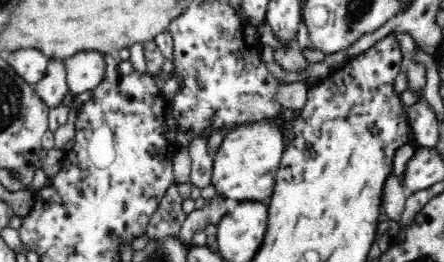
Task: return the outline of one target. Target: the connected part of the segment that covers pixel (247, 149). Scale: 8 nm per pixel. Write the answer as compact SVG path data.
M264 119L249 125L236 127L228 131L224 136L221 145L213 157L212 176L210 184L214 186L216 195L223 196L224 199L244 201L264 202L266 198L271 198L275 187L276 172L278 172L280 161L285 149L284 136L274 122Z

